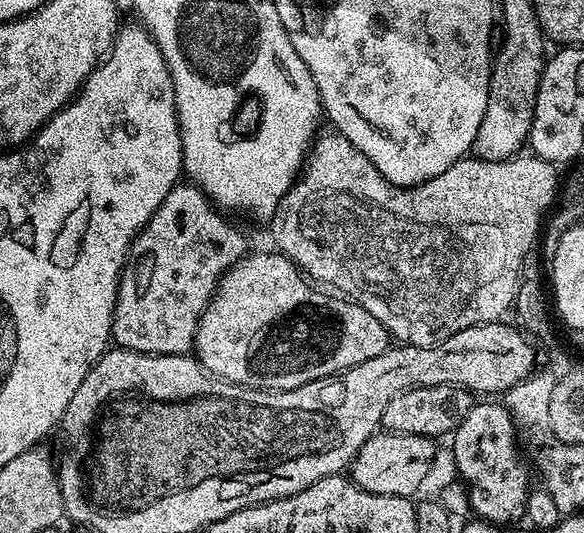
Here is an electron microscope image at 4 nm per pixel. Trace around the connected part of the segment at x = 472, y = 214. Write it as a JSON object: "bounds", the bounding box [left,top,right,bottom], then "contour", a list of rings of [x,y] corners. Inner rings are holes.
{"bounds":[269,130,560,346],"contour":[[[333,130],[324,132],[311,143],[298,179],[286,191],[284,198],[280,198],[273,216],[269,217],[270,236],[274,239],[273,247],[277,251],[289,258],[311,281],[322,286],[329,286],[331,289],[339,288],[339,290],[334,290],[364,310],[368,310],[368,314],[372,314],[376,322],[384,325],[395,341],[405,342],[412,346],[432,346],[439,344],[444,338],[452,338],[452,334],[460,334],[460,330],[468,330],[468,326],[501,321],[505,317],[502,315],[515,307],[521,278],[521,263],[524,262],[526,254],[535,251],[534,243],[539,243],[544,221],[551,211],[550,203],[552,205],[555,203],[560,192],[559,169],[553,162],[542,160],[533,154],[519,154],[508,160],[463,158],[457,160],[452,166],[448,166],[444,174],[436,174],[436,178],[428,182],[418,184],[415,188],[401,188],[388,182],[388,178],[384,178],[380,170],[376,170],[376,166],[372,166],[372,162],[368,162],[368,158],[364,158],[364,154],[360,154],[360,150],[352,146],[352,142],[348,142],[348,138],[344,138]]]}

